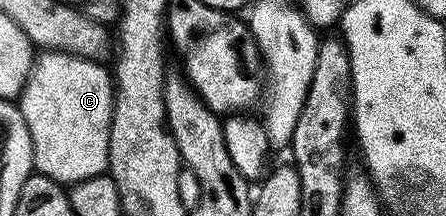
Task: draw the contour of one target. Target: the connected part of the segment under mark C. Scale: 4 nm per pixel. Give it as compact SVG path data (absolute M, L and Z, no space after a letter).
M46 51L35 60L26 88L20 94L24 123L28 123L34 144L34 168L43 177L59 183L73 183L103 176L110 163L110 121L114 117L115 83L109 68L72 53Z

